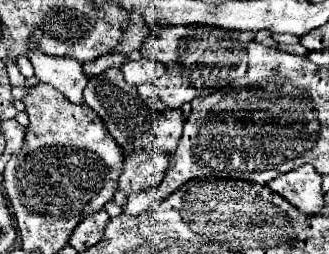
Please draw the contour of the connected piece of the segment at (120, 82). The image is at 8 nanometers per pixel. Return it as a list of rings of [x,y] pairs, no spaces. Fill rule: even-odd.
[[[119,66],[109,68],[107,72],[101,72],[99,76],[89,78],[85,90],[83,90],[83,100],[87,106],[91,106],[101,120],[105,122],[109,134],[115,138],[115,142],[127,150],[137,150],[137,148],[153,148],[153,152],[173,152],[176,150],[178,142],[183,132],[183,110],[173,108],[159,112],[155,108],[145,108],[141,102],[137,88],[131,84],[125,84],[125,78],[121,74]]]

